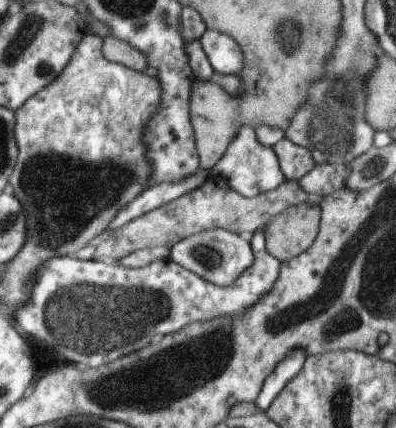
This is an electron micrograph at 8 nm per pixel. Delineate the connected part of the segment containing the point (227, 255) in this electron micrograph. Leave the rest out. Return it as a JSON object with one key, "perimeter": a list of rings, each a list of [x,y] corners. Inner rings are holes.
{"perimeter":[[[224,229],[202,231],[191,237],[183,238],[169,249],[171,251],[168,257],[170,260],[219,287],[234,285],[254,265],[254,252],[250,242],[246,242],[233,231]]]}

